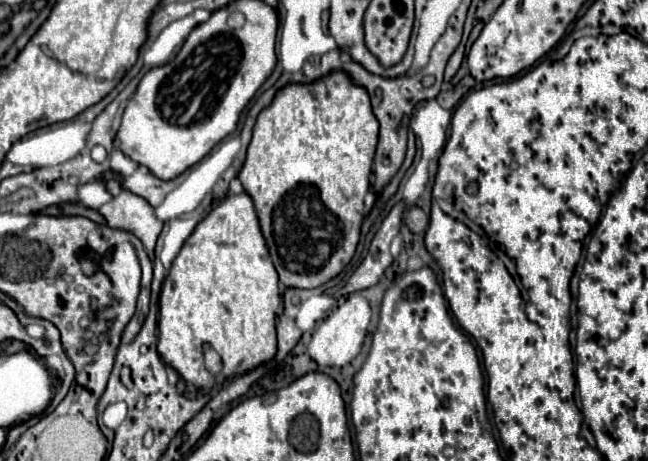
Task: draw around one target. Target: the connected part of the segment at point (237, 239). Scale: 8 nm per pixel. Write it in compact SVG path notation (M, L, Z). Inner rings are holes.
M247 193L237 197L229 195L223 201L215 201L211 213L195 227L191 237L185 241L183 249L173 261L173 267L161 289L161 307L159 307L159 343L157 351L165 365L169 365L177 375L195 385L195 389L213 389L223 383L255 369L261 363L267 363L277 353L275 337L275 317L279 297L279 277L271 265L269 249L265 245L259 221L253 209L253 201ZM209 343L223 359L221 375L213 377L203 365L203 345Z

